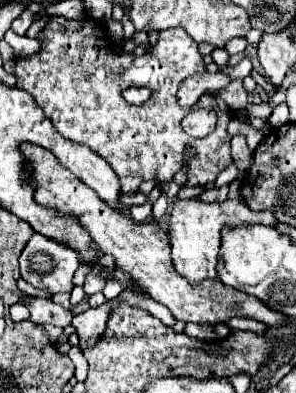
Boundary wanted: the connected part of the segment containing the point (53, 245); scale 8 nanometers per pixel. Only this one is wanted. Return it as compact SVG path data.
M33 234L19 256L21 278L49 294L71 292L79 256L73 248L47 236Z

